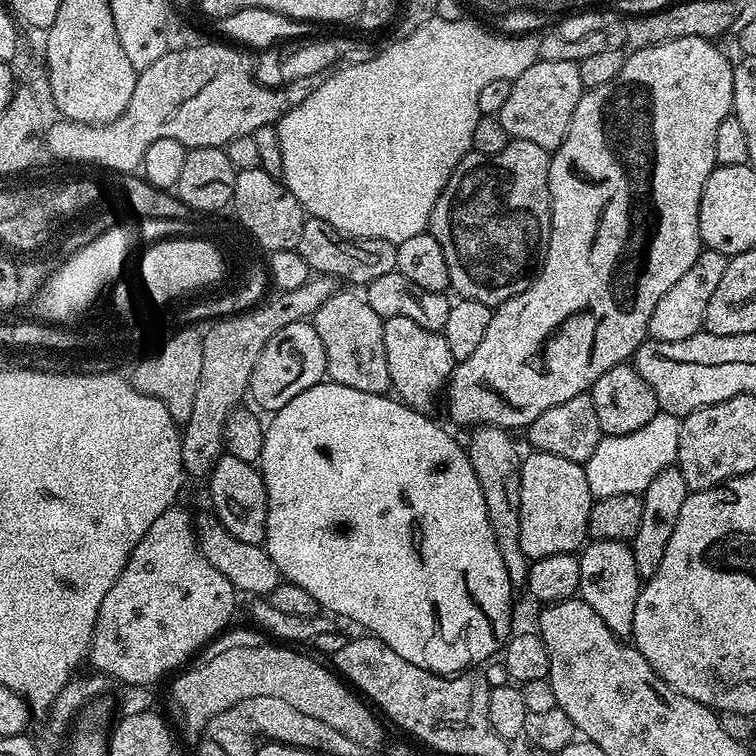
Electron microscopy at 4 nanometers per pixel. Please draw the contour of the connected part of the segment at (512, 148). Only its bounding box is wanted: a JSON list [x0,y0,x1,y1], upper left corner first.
[428,139,552,306]

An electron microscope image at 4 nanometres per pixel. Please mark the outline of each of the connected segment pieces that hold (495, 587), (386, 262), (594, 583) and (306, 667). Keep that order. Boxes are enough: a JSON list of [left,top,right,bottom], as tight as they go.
[[258,382,514,676],[299,216,396,286],[579,540,642,638],[172,643,386,744]]

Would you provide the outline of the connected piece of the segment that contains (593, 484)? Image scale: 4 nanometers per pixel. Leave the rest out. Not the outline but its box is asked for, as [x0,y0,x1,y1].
[584,410,681,498]

